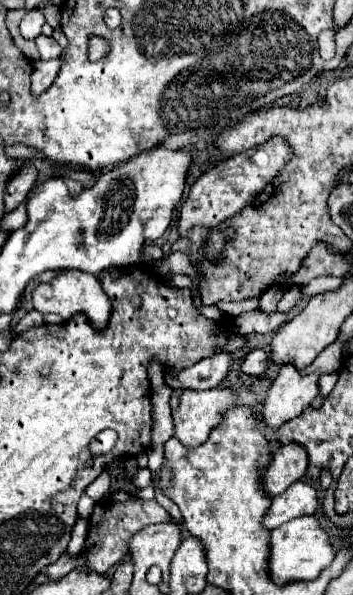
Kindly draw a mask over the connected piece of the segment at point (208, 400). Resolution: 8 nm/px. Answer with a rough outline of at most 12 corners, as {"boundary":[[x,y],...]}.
{"boundary":[[229,386],[183,390],[175,436],[203,444],[237,406]]}

